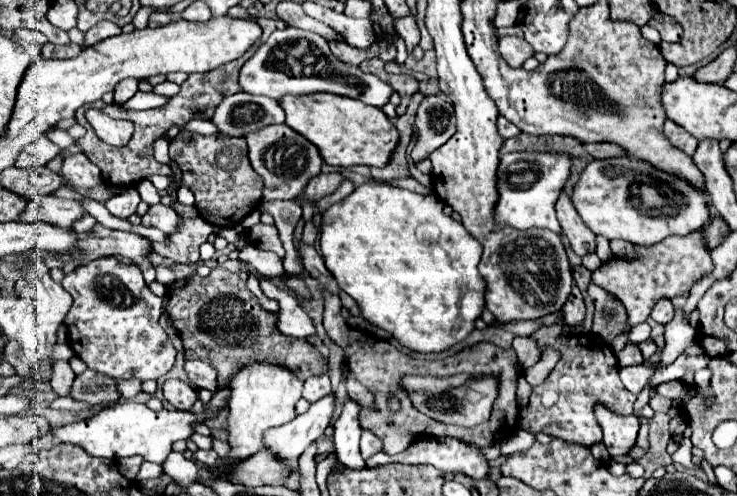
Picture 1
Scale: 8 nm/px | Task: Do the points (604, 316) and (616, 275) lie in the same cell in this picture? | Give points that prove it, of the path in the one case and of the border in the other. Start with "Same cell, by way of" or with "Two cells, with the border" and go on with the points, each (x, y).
Two cells, with the border (591, 282), (612, 293), (616, 299), (621, 300), (626, 308), (625, 331), (622, 331), (622, 334), (619, 334), (610, 344)

